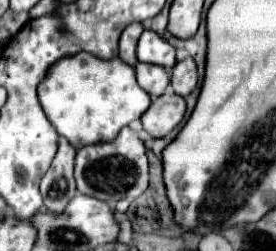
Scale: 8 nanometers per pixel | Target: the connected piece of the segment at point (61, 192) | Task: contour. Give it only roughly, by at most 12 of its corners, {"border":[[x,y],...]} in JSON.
{"border":[[59,137],[41,179],[45,209],[61,211],[77,193],[75,149]]}

